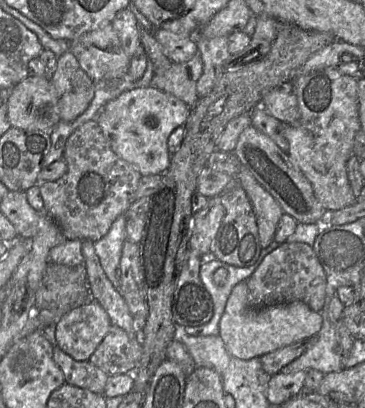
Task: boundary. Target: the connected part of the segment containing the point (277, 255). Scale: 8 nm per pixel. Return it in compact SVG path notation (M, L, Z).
M303 242L281 243L263 258L246 283L248 305L254 309L301 301L313 311L320 312L325 305L326 273L313 247Z

